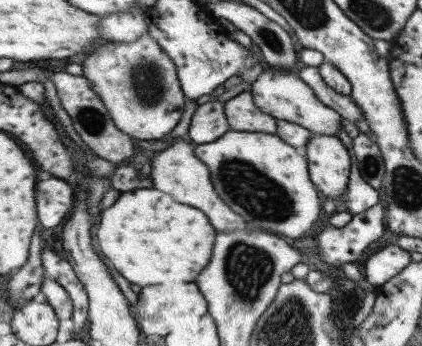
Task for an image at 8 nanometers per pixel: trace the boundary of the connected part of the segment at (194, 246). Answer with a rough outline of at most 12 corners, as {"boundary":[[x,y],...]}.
{"boundary":[[154,188],[104,209],[98,242],[134,284],[194,282],[210,218]]}

